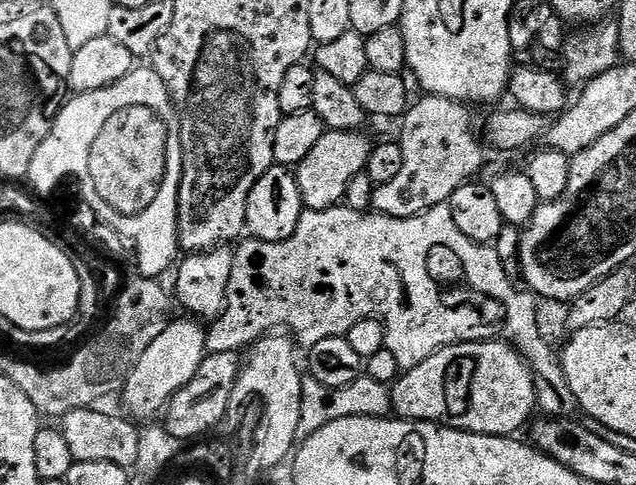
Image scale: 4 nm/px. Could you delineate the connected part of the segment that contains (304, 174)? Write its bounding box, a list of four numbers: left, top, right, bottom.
[295,129,374,211]

